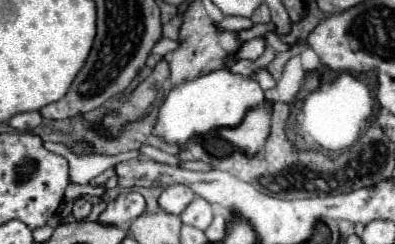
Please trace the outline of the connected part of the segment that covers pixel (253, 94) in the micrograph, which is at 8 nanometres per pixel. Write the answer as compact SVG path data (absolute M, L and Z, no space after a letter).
M223 68L173 88L159 108L159 120L153 132L169 144L181 144L187 142L193 134L207 134L215 128L237 126L249 108L261 106L263 102L263 90L253 78L243 78Z

